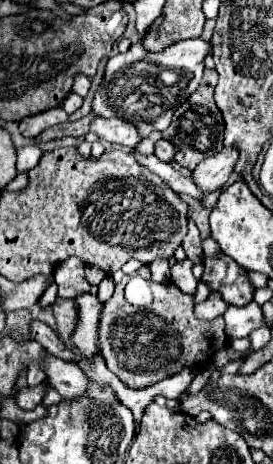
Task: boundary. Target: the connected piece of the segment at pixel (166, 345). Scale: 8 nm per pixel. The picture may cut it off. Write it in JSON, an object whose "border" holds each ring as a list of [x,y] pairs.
{"border":[[[124,276],[120,284],[116,284],[114,296],[106,302],[106,310],[102,312],[102,326],[100,326],[100,352],[106,360],[106,366],[132,390],[140,390],[146,386],[152,386],[164,378],[170,378],[182,368],[202,368],[214,362],[216,352],[224,350],[228,346],[228,336],[224,332],[224,318],[214,320],[198,320],[192,312],[194,306],[194,294],[182,292],[174,282],[152,282],[152,294],[154,302],[146,308],[130,306],[124,298],[124,286],[130,280],[130,276]]]}

